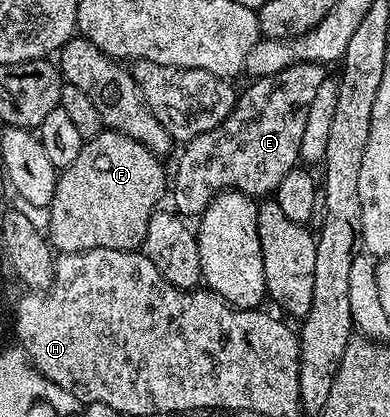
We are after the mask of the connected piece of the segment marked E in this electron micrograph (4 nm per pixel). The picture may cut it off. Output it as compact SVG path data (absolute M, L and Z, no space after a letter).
M294 64L272 76L260 76L250 81L247 89L238 93L235 109L213 130L197 134L197 138L182 145L179 165L173 168L173 187L169 196L175 199L174 211L184 218L195 218L206 210L209 202L219 193L228 190L244 192L252 198L270 197L281 186L281 178L300 163L301 137L305 131L305 118L309 106L325 78L321 64Z

